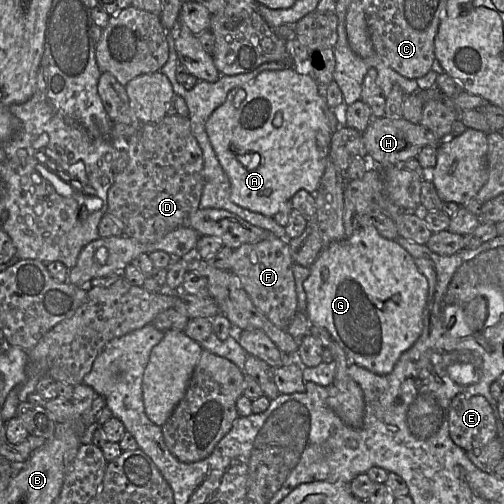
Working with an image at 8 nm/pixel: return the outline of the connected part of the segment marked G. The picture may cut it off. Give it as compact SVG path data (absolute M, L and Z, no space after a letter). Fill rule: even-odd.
M357 227L354 233L341 241L336 241L324 247L315 262L310 266L310 274L304 281L303 287L307 296L307 308L305 314L311 325L326 329L337 344L345 351L351 364L356 364L367 370L379 374L389 374L400 356L413 346L423 331L423 315L428 303L429 285L427 278L420 272L412 256L395 240L382 237L378 231L372 227Z

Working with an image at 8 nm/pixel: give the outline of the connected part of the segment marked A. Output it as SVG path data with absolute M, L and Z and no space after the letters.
M292 65L286 66L281 70L262 71L252 81L232 89L228 93L225 102L217 107L207 119L206 132L216 157L229 179L231 201L244 209L262 214L266 217L273 217L277 214L281 205L290 201L299 190L306 190L310 193L315 192L325 173L331 140L330 126L328 125L328 107L325 99L319 95L317 84L313 78L308 74L297 72Z

